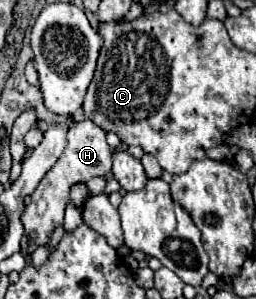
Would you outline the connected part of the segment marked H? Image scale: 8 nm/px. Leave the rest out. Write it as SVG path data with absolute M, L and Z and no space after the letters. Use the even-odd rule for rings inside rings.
M85 119L85 121L79 121L79 123L73 123L69 127L67 141L69 143L67 143L63 155L49 169L49 173L41 179L37 189L31 193L31 203L23 211L21 221L23 221L25 233L23 233L23 239L21 239L21 255L31 255L37 247L49 243L53 229L63 223L63 213L65 213L63 209L69 201L69 189L75 183L89 181L91 177L107 175L111 171L113 151L105 141L105 131L101 127L97 127L93 121Z

